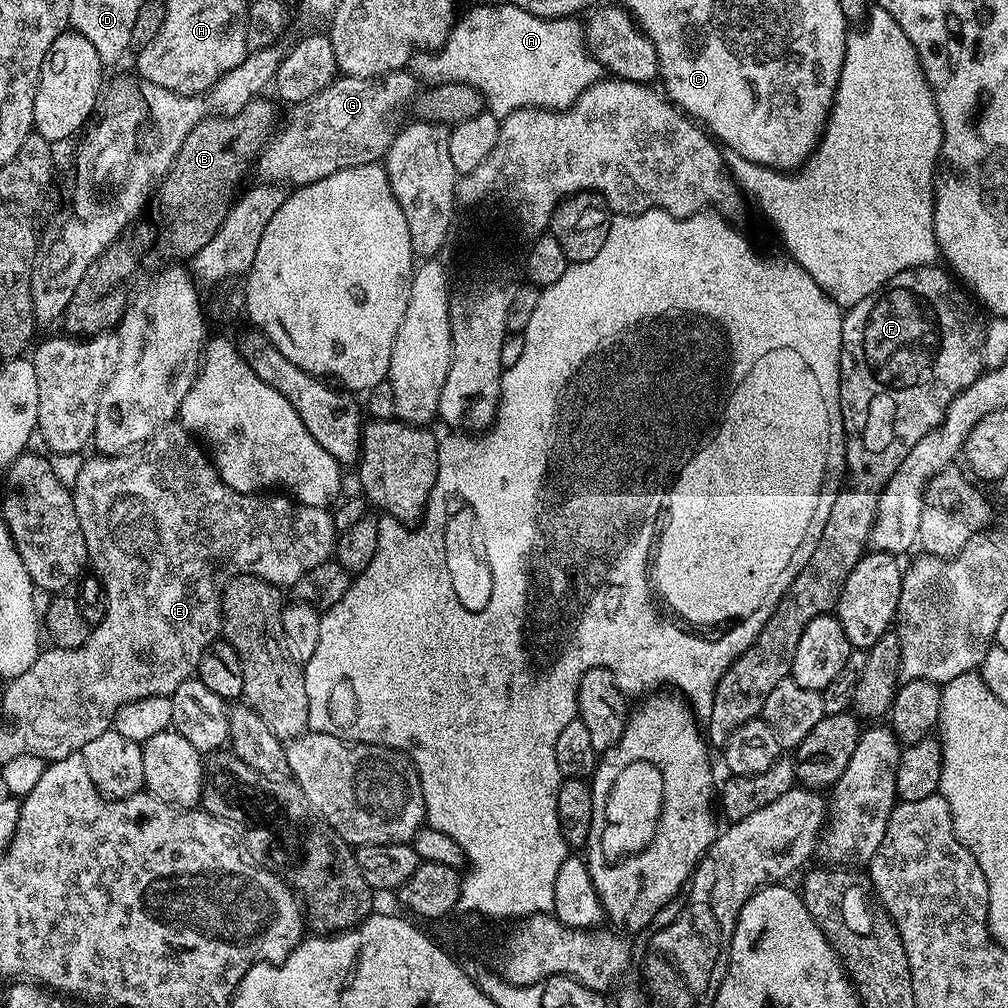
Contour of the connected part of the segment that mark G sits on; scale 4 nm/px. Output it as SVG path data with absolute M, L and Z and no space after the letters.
M401 70L387 72L385 76L358 78L357 76L341 75L327 84L314 98L304 104L293 104L287 110L288 117L284 125L275 129L274 135L260 149L254 160L256 172L265 185L299 186L313 184L338 170L346 170L354 166L366 166L383 161L388 155L394 138L406 123L404 115L408 107L413 107L417 99L418 81L411 71Z

